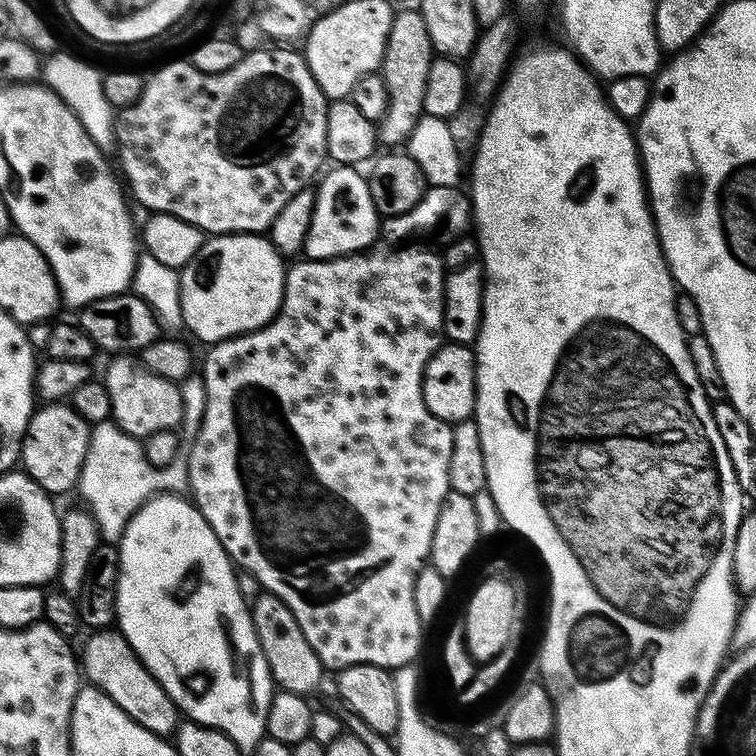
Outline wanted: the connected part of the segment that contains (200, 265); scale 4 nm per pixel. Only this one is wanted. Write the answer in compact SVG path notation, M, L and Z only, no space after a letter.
M239 232L233 236L212 236L205 239L198 254L194 254L189 264L179 269L179 273L183 327L189 328L198 339L205 340L205 345L208 346L264 327L275 318L284 300L286 260L264 234Z

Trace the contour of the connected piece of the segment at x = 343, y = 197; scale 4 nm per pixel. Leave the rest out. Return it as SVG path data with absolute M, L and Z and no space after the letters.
M332 166L328 169L328 173L323 173L324 181L315 185L316 205L303 250L303 255L310 260L333 260L336 256L350 256L354 252L371 249L380 236L382 218L376 213L376 207L370 198L370 186L365 173L352 166Z

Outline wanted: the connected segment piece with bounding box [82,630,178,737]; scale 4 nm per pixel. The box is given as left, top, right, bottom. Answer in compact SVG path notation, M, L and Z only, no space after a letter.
M96 630L89 636L92 637L84 644L84 656L82 652L82 672L87 683L109 696L134 722L158 736L167 737L177 727L178 709L170 694L162 690L158 678L136 657L128 639L119 630Z

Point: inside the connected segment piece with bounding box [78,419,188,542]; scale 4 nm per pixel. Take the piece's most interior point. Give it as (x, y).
(116, 479)

